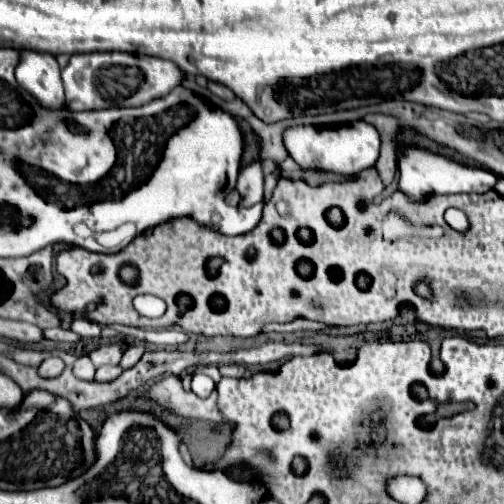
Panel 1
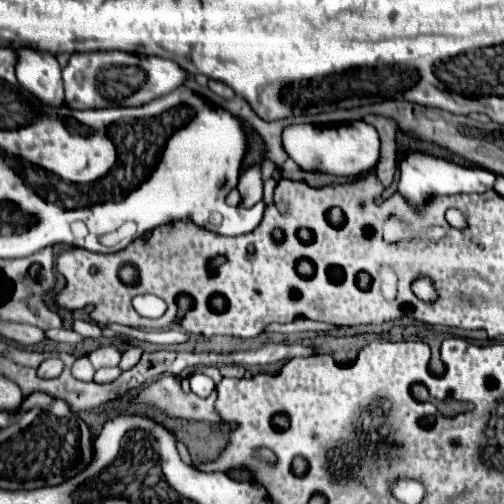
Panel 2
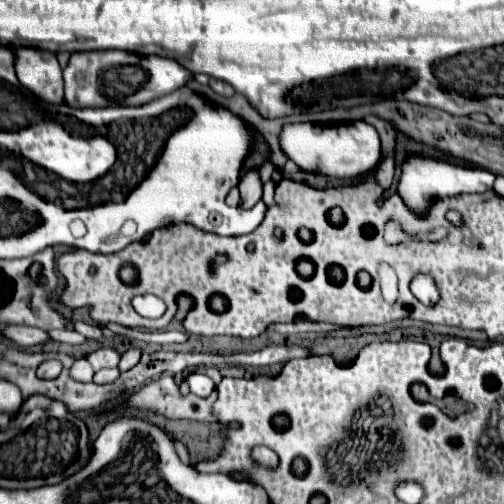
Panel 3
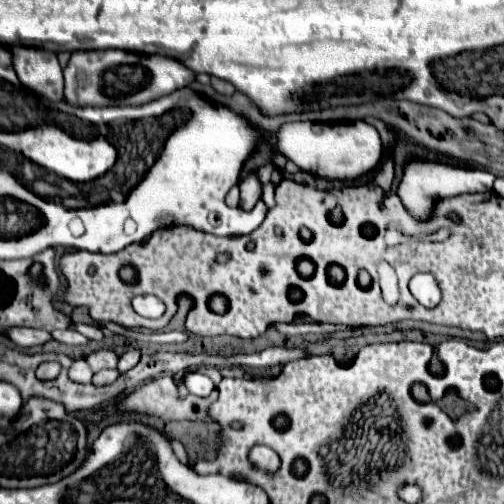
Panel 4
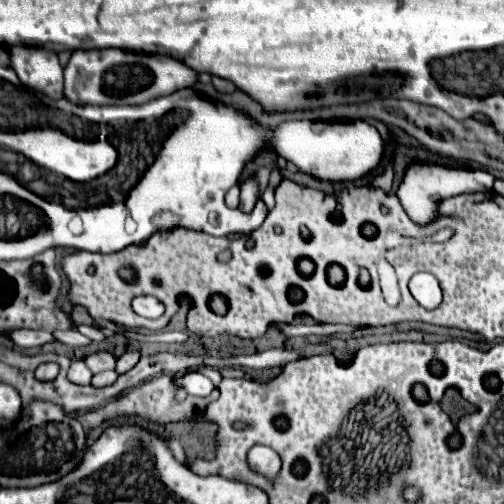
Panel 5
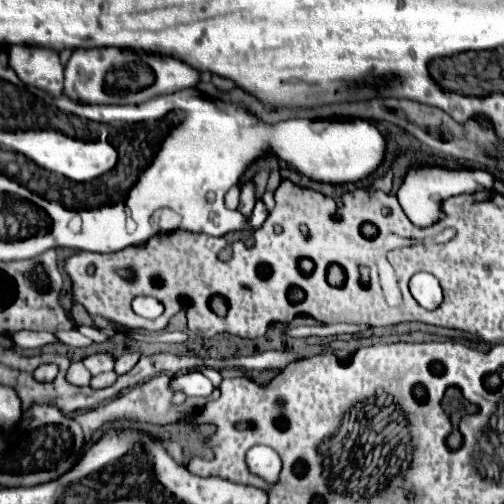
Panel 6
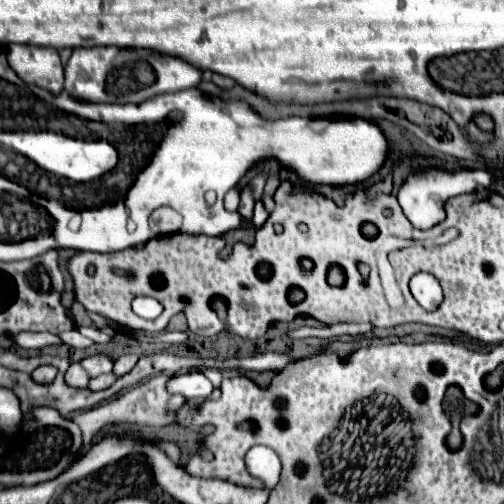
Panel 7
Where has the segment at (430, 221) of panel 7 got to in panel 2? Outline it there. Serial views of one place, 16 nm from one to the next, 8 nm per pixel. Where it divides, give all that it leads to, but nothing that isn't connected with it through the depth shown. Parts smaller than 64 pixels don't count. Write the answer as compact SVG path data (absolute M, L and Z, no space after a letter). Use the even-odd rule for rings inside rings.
M408 150L400 160L400 182L398 192L410 198L412 204L424 204L430 196L448 194L484 193L493 189L496 175L484 168L466 168L440 156L432 156L420 150Z

